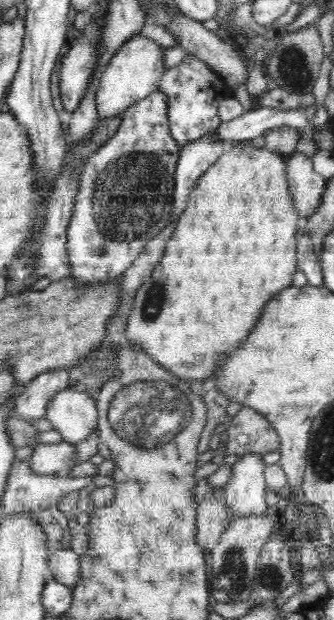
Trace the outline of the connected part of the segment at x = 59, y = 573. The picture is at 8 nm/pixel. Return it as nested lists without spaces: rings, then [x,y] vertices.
[[[59,544],[52,546],[49,570],[49,574],[56,582],[71,590],[82,580],[80,556],[75,554],[73,548],[62,548]]]

